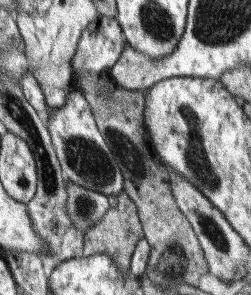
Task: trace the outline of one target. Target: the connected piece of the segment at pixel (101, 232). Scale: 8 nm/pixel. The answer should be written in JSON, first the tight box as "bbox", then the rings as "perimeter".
{"bbox":[84,192,144,276],"perimeter":[[[121,192],[117,196],[117,205],[110,207],[110,210],[103,215],[100,222],[89,228],[84,234],[84,257],[91,257],[98,253],[106,253],[110,255],[122,271],[124,276],[130,269],[130,259],[134,252],[136,243],[144,237],[142,222],[138,216],[138,209],[133,201],[124,193]]]}

